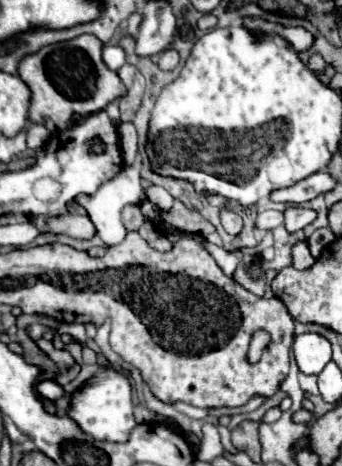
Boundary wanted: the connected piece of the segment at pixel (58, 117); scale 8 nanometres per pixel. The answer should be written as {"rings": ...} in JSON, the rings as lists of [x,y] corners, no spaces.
{"rings":[[[80,35],[80,37],[64,41],[64,43],[42,47],[38,53],[28,55],[28,59],[24,59],[24,63],[20,63],[18,75],[32,91],[32,101],[30,101],[30,121],[32,123],[44,125],[50,133],[64,131],[74,125],[74,121],[72,121],[74,115],[80,115],[82,119],[86,119],[86,117],[106,109],[106,105],[110,101],[126,95],[126,87],[124,87],[122,79],[118,77],[118,73],[110,71],[106,67],[106,63],[102,61],[102,47],[104,45],[96,35]]]}

